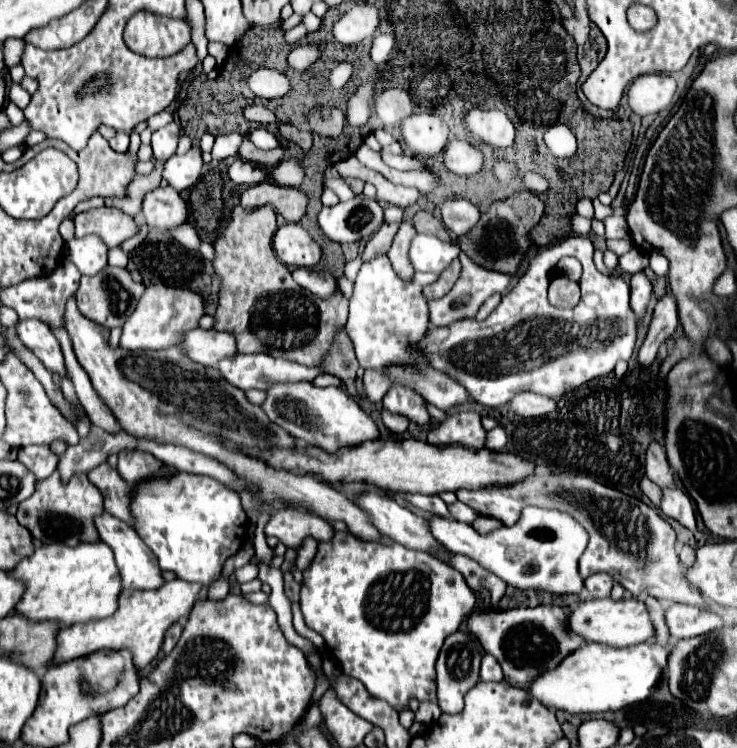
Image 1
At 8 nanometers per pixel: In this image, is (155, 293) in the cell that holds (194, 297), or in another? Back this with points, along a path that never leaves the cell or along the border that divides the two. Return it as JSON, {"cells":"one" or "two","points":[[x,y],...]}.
{"cells":"one","points":[[175,297]]}

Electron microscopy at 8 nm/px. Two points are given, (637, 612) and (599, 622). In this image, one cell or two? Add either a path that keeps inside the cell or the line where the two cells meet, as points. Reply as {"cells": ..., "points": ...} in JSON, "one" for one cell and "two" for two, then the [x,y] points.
{"cells":"one","points":[[618,618]]}

